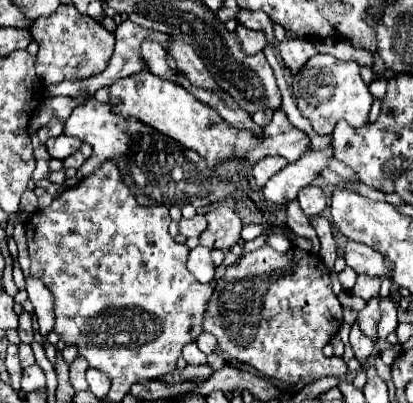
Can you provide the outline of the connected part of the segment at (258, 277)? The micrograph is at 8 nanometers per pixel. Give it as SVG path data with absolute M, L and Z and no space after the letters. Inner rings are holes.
M265 244L259 250L239 258L233 266L227 268L225 278L215 284L215 292L205 314L205 332L211 332L217 338L217 352L223 356L223 360L229 364L247 364L275 382L295 386L297 382L307 384L325 376L335 376L341 380L347 374L345 360L339 356L327 358L323 354L323 346L341 328L341 310L343 308L331 290L327 266L319 256L297 248L281 254Z

